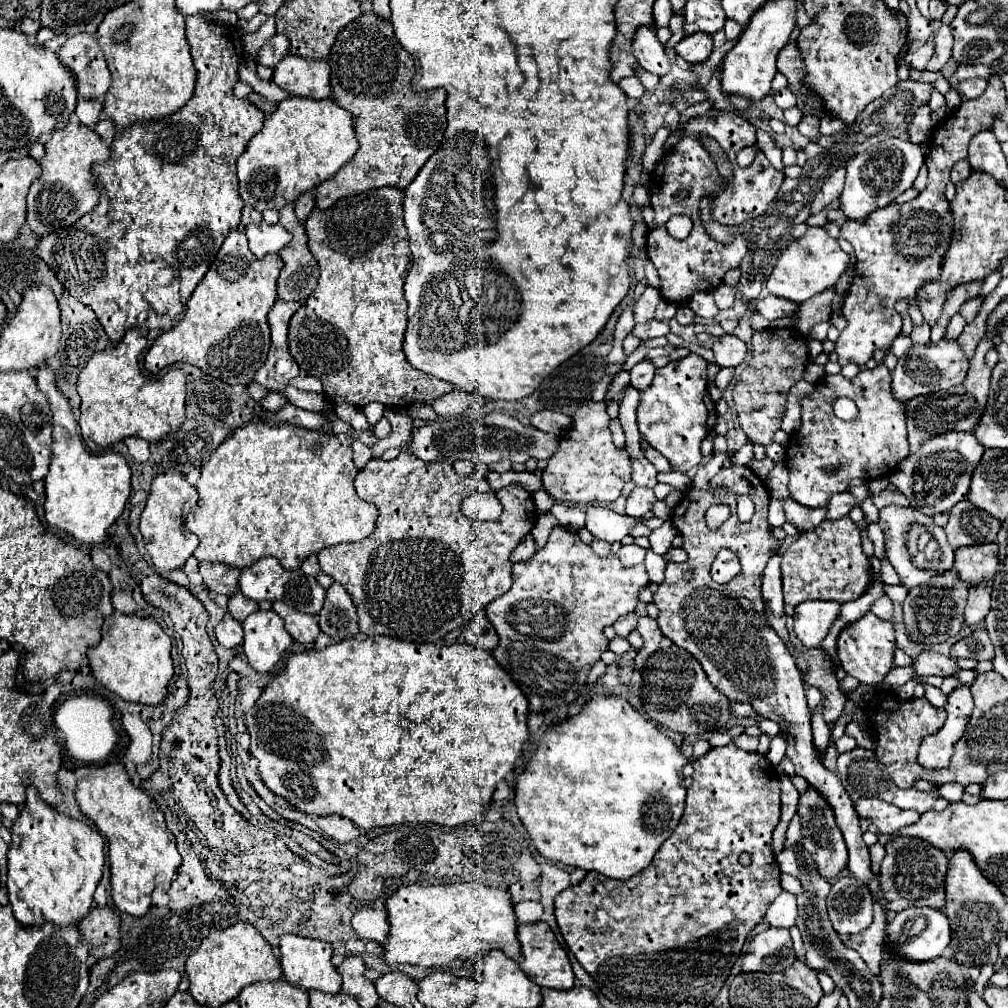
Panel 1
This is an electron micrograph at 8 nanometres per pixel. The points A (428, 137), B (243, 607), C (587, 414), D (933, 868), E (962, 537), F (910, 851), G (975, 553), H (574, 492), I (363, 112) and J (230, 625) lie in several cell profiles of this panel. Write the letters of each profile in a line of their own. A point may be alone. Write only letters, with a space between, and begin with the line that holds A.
A I
B
C H
D F
E
G
J

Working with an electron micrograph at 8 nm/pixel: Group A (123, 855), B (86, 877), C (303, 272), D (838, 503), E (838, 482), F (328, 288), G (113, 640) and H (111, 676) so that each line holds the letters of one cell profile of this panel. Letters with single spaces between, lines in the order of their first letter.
A
B
C
D
E
F
G H

